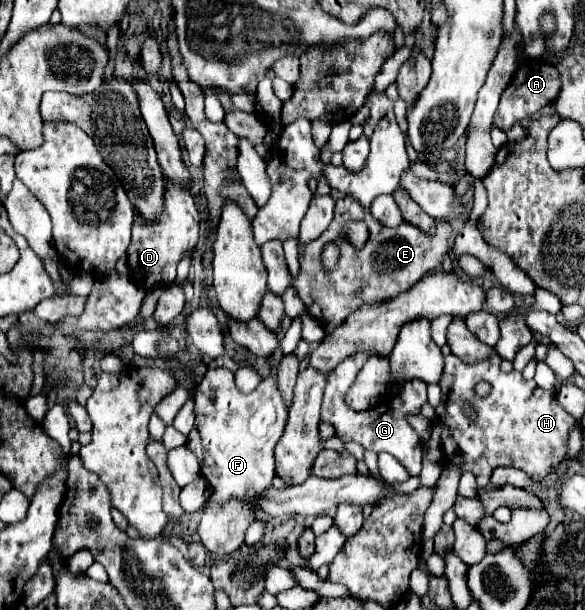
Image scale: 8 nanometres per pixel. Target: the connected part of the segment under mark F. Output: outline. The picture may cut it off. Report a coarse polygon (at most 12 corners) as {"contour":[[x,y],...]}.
{"contour":[[269,376],[198,385],[187,446],[215,494],[197,532],[231,554],[273,484],[287,412]]}

